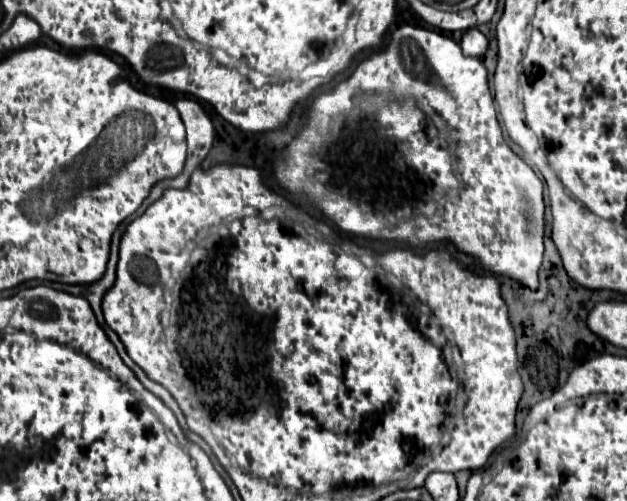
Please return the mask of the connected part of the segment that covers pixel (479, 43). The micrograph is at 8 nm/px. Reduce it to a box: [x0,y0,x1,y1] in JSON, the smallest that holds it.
[460,28,488,58]

